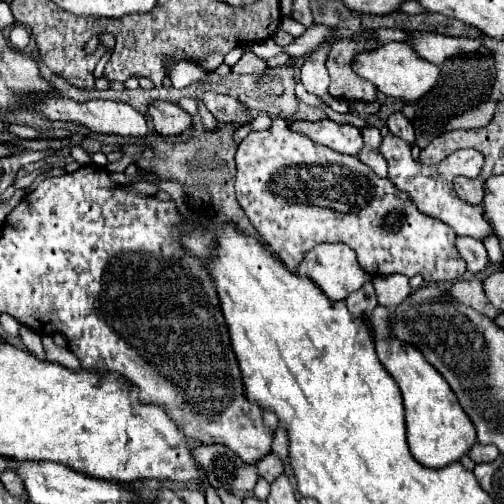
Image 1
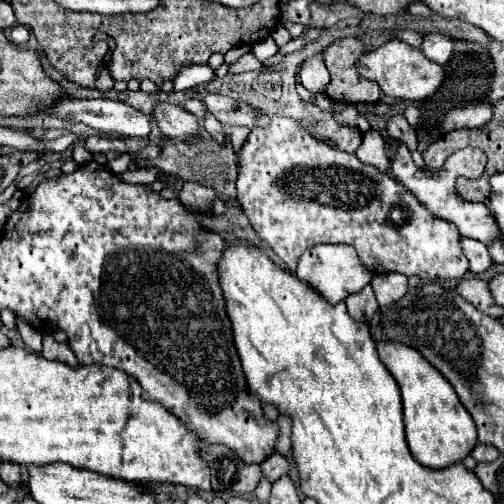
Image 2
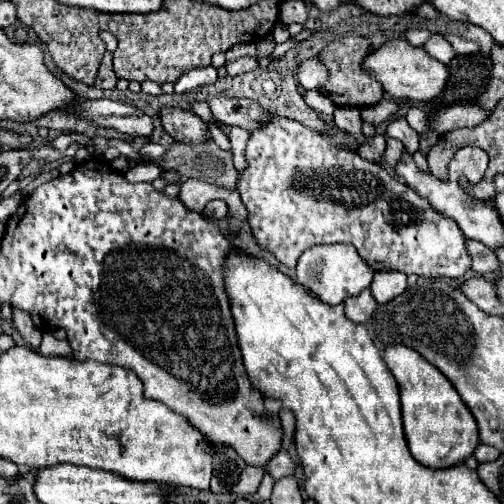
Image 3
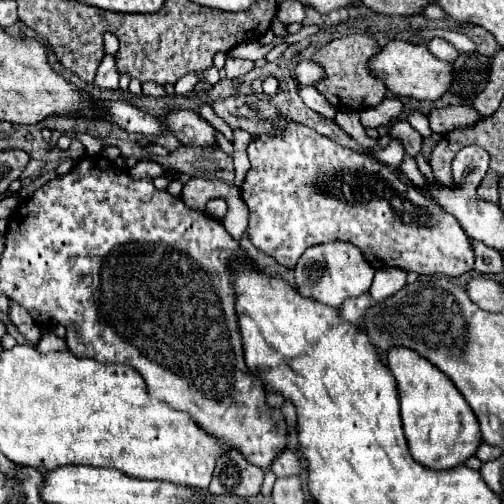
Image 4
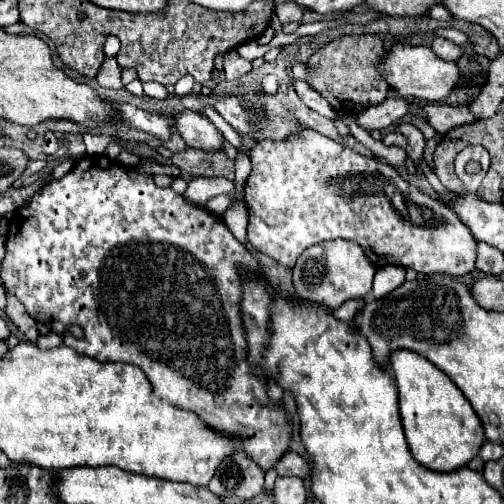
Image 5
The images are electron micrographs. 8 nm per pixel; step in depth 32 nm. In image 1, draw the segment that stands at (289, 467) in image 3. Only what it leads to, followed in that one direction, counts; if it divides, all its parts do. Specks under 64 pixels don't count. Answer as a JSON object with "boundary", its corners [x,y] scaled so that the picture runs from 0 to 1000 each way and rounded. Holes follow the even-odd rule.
{"boundary":[[[528,901],[524,909],[516,909],[508,921],[512,944],[524,948],[528,956],[540,956],[544,948],[552,948],[563,937],[563,921],[544,905],[544,901]]]}

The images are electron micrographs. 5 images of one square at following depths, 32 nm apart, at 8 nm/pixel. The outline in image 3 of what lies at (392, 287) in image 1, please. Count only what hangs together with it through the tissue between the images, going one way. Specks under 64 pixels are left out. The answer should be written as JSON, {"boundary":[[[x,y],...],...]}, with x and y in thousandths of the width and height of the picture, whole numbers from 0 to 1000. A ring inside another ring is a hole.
{"boundary":[[[746,540],[734,571],[738,571],[738,587],[746,591],[750,603],[770,603],[786,587],[802,583],[802,575],[810,571],[806,544],[798,544],[798,540],[754,540],[750,544]]]}

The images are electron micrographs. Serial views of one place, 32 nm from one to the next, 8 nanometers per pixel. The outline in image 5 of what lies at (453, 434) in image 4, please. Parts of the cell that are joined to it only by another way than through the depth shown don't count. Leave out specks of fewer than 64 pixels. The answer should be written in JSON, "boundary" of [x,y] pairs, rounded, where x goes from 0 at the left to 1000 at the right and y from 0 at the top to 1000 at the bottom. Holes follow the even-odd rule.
{"boundary":[[[817,694],[778,698],[774,734],[790,766],[794,825],[817,905],[837,925],[869,937],[893,937],[925,925],[925,917],[937,913],[952,893],[960,857],[952,829],[921,782],[905,770],[905,762],[897,762],[889,746],[881,746],[881,738]]]}

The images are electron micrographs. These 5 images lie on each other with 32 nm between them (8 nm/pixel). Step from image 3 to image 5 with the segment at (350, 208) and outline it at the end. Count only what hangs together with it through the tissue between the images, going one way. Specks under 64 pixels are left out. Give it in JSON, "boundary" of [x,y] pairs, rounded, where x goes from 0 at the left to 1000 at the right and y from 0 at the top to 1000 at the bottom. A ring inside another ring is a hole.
{"boundary":[[[591,254],[567,278],[516,278],[496,294],[500,341],[484,365],[484,401],[496,417],[492,480],[556,520],[583,532],[591,508],[619,484],[663,472],[698,476],[718,488],[726,512],[746,528],[802,528],[833,544],[893,544],[921,548],[940,536],[944,476],[909,429],[873,397],[833,381],[806,361],[778,329],[718,310],[615,254]]]}

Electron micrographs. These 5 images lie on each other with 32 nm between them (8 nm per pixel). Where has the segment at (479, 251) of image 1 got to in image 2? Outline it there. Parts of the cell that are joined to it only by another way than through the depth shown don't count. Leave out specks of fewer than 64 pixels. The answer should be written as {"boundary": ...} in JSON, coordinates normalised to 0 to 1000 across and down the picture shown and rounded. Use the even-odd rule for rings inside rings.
{"boundary":[[[913,472],[913,488],[917,488],[921,508],[933,520],[933,540],[960,540],[980,524],[956,480],[937,476],[937,472]]]}

